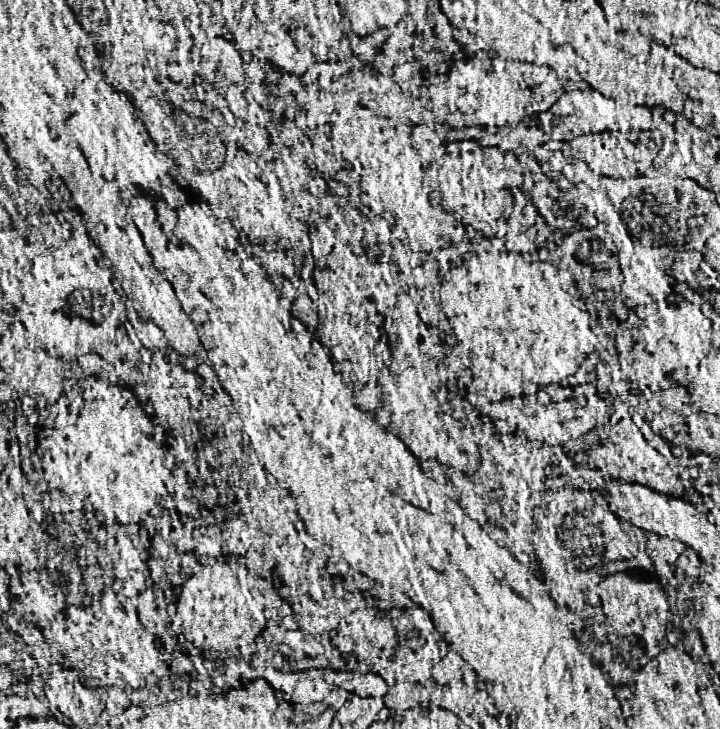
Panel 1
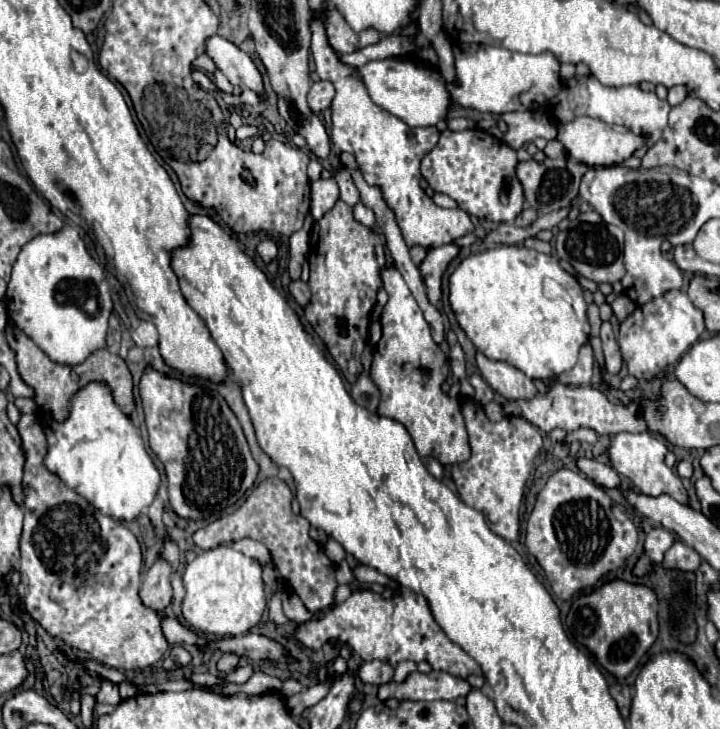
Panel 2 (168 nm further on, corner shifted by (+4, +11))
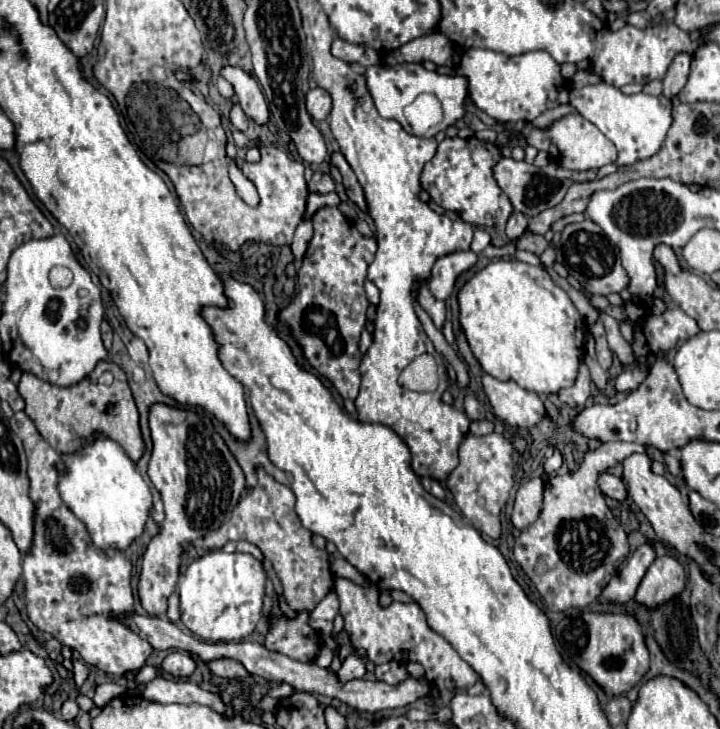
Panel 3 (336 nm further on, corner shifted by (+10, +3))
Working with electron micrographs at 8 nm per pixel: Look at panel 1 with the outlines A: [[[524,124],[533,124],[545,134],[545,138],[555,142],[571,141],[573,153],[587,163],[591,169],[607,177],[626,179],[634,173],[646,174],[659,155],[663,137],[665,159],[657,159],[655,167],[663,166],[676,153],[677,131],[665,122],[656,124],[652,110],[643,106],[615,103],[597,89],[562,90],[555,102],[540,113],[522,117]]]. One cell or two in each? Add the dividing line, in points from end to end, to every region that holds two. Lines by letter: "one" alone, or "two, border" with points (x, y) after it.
A: two, border (661, 137), (658, 131), (651, 127), (626, 131), (610, 129), (585, 132), (571, 141)

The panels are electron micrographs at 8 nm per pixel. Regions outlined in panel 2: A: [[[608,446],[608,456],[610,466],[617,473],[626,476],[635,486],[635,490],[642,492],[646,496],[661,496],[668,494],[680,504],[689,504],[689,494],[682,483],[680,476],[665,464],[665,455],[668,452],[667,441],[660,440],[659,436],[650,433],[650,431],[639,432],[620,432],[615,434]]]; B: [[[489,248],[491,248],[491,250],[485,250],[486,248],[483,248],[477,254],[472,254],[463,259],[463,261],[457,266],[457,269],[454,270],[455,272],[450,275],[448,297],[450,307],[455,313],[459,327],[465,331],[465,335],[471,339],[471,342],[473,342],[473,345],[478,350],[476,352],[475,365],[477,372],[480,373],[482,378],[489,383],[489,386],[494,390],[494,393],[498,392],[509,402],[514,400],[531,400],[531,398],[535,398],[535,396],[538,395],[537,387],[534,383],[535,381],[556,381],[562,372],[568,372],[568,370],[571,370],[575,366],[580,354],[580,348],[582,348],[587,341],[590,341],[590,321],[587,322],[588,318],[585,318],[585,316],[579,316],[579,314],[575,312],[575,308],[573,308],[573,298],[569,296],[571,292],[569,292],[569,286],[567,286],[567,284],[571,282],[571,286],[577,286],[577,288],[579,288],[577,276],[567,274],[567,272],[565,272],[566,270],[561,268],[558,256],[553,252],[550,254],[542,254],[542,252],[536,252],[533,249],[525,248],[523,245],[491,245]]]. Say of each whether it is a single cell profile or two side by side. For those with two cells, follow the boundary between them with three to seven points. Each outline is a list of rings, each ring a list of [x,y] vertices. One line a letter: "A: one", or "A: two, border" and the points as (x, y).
A: one
B: two, border (477, 351), (491, 359), (506, 361), (514, 365), (534, 381)

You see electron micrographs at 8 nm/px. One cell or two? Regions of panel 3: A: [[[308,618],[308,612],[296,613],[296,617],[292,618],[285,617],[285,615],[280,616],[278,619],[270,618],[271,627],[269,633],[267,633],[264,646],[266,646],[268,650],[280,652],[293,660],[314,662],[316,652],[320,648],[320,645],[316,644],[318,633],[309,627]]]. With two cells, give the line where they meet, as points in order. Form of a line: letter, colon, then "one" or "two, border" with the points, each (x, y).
A: one

